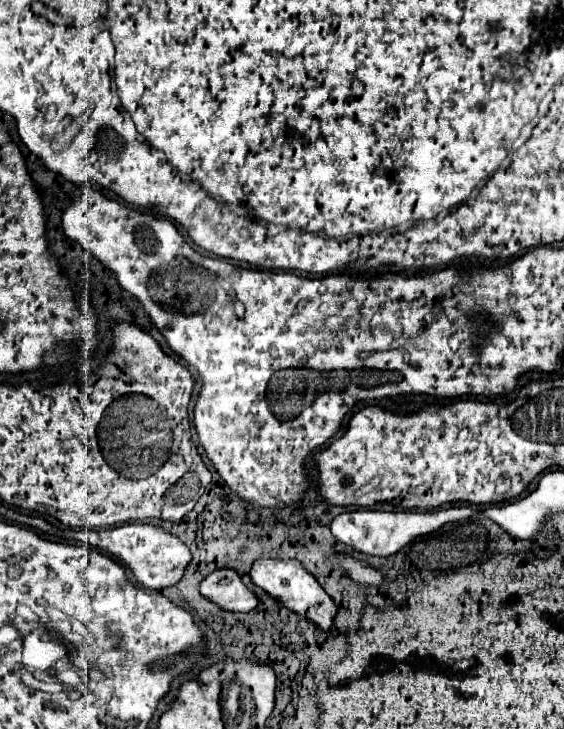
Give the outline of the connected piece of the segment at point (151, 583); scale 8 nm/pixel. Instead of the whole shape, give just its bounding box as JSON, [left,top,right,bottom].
[91,524,193,588]

